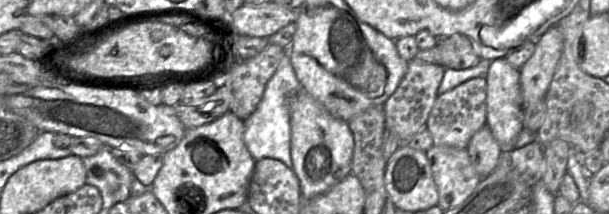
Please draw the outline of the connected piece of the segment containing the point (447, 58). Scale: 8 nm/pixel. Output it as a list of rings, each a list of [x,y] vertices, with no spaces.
[[[453,34],[448,38],[441,38],[436,46],[440,48],[441,66],[444,68],[467,69],[481,61],[471,39],[466,35]]]

